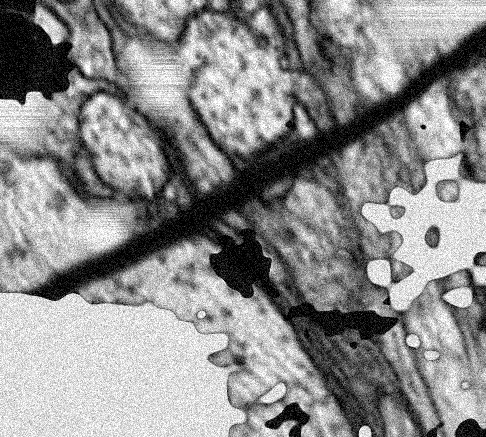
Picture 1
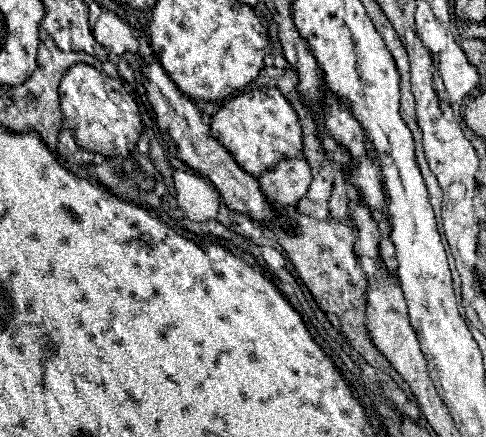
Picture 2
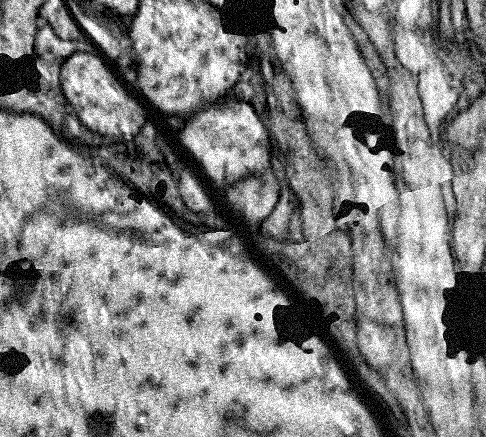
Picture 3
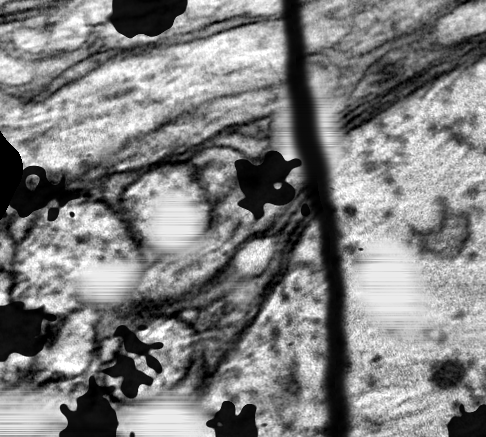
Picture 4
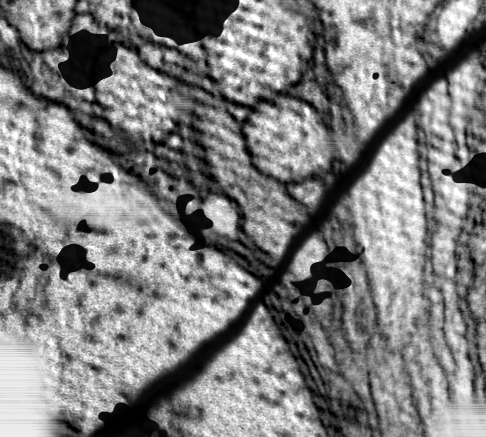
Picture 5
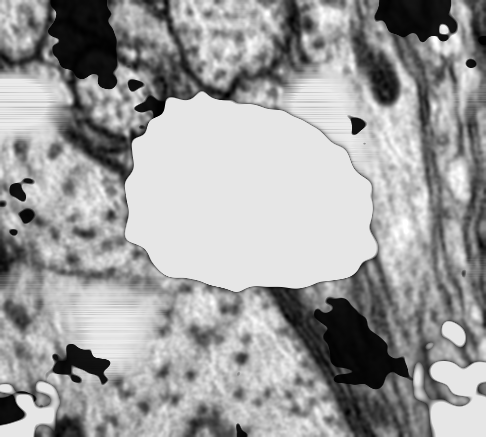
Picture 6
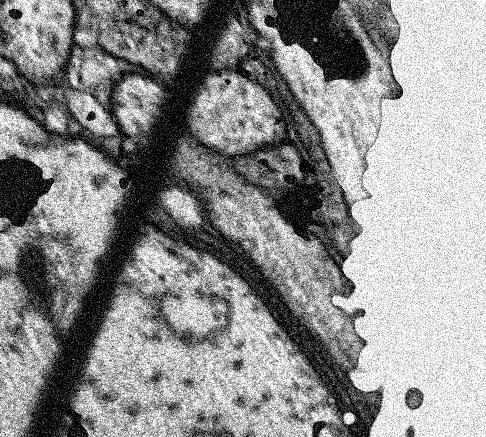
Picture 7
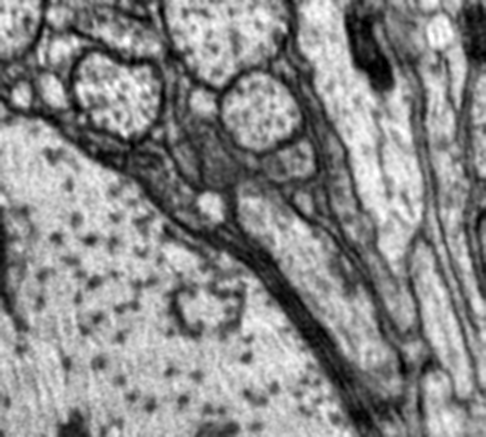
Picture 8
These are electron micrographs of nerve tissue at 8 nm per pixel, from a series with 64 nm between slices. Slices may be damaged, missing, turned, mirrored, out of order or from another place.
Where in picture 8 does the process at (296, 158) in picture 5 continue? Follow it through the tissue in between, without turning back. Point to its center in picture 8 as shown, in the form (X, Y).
(259, 111)

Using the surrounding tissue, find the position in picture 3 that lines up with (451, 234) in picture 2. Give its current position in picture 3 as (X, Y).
(460, 245)

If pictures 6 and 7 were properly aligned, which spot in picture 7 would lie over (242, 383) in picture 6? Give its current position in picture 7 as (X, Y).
(239, 390)

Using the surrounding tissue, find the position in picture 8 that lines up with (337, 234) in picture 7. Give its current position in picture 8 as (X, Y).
(349, 229)

